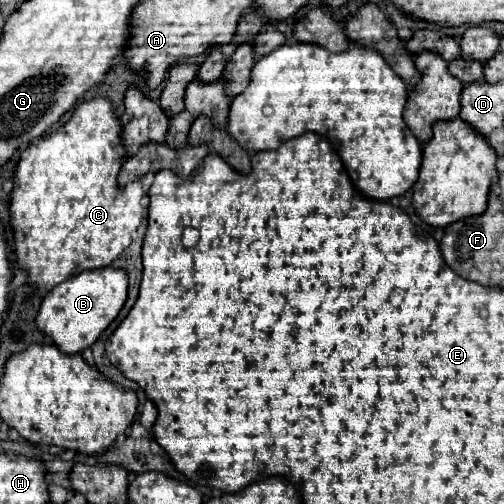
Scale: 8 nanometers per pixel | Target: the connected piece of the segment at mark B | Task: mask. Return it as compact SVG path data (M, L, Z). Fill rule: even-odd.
M94 268L84 270L76 276L70 276L62 284L54 286L42 300L40 312L36 316L36 326L52 336L54 344L62 352L78 354L84 348L90 348L98 336L110 326L126 302L128 278L122 268Z

